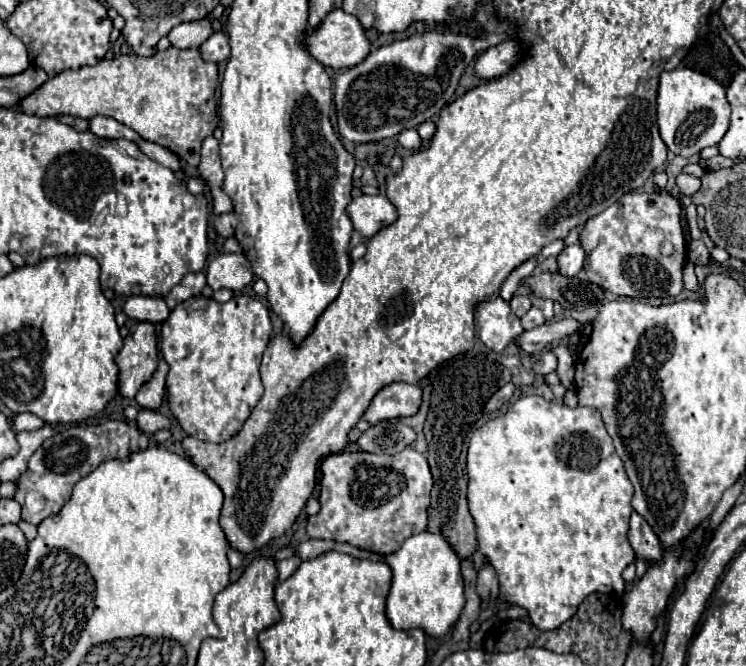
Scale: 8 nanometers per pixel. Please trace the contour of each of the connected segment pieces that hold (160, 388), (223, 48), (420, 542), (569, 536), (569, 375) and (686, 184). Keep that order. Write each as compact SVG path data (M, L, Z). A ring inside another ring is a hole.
M160 359L158 369L154 371L154 375L140 387L140 391L136 393L136 401L140 407L144 409L156 409L162 405L164 401L164 381L168 375L168 363L164 359Z
M224 31L212 33L206 41L204 47L200 47L200 57L204 61L212 61L212 63L222 63L226 61L230 55L230 43Z
M428 531L408 537L404 545L384 557L392 569L392 587L386 599L386 617L394 629L422 629L430 637L444 637L458 621L464 609L464 581L460 573L460 559L440 535Z
M538 395L520 397L518 401L514 401L514 405L508 407L506 413L490 419L488 423L484 423L482 427L478 427L474 431L470 445L468 445L468 455L466 455L466 475L468 475L468 489L466 489L468 509L474 519L474 525L476 525L478 549L482 551L486 561L494 567L494 571L498 573L502 599L510 605L524 607L530 613L532 623L540 631L550 631L550 629L556 629L562 623L566 623L576 613L576 607L590 593L618 593L618 595L624 593L624 579L620 577L620 573L626 569L626 565L634 563L634 559L636 559L632 547L628 547L628 519L632 513L630 499L632 499L634 487L632 487L630 479L626 477L622 459L614 453L612 439L606 433L602 417L596 409L590 409L590 407L570 409L566 405L556 405L552 401L546 401Z
M556 345L552 347L556 351L556 357L558 357L558 377L560 377L560 383L566 387L566 389L572 389L574 385L574 359L570 357L568 349L564 345Z
M680 173L680 175L676 177L676 185L678 185L678 189L680 189L682 195L692 197L692 195L700 189L700 179L696 179L696 177L692 177L692 175L686 175L686 173Z

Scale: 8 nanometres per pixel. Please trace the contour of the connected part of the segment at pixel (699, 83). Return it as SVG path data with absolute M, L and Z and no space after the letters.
M682 67L660 73L658 83L658 129L666 147L680 157L692 157L704 147L718 145L728 131L730 105L726 99L726 89L712 77L702 75L694 69Z

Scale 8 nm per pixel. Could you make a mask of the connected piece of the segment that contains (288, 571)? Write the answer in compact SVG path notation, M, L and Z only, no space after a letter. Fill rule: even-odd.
M290 557L290 559L284 559L278 563L278 583L282 583L284 579L288 579L300 565L300 557Z

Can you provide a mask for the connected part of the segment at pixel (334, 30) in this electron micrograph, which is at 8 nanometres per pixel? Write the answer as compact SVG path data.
M342 9L330 11L320 25L316 25L312 31L304 33L304 49L324 67L332 69L348 69L358 63L362 63L370 53L370 41L366 39L364 27L358 23L354 15L344 13Z

